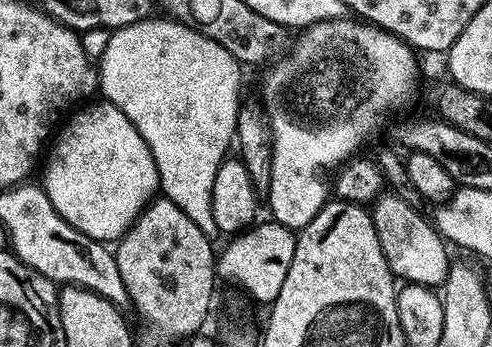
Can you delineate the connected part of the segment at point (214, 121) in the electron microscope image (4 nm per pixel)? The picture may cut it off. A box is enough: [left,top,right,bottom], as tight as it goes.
[99,18,243,238]

